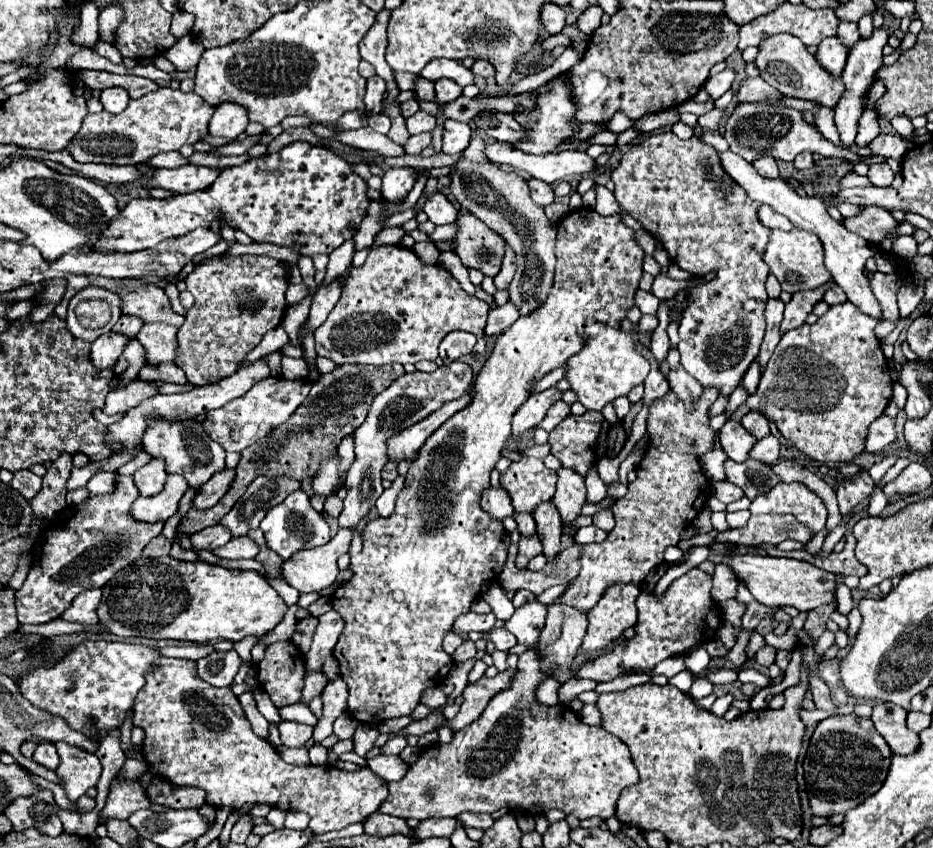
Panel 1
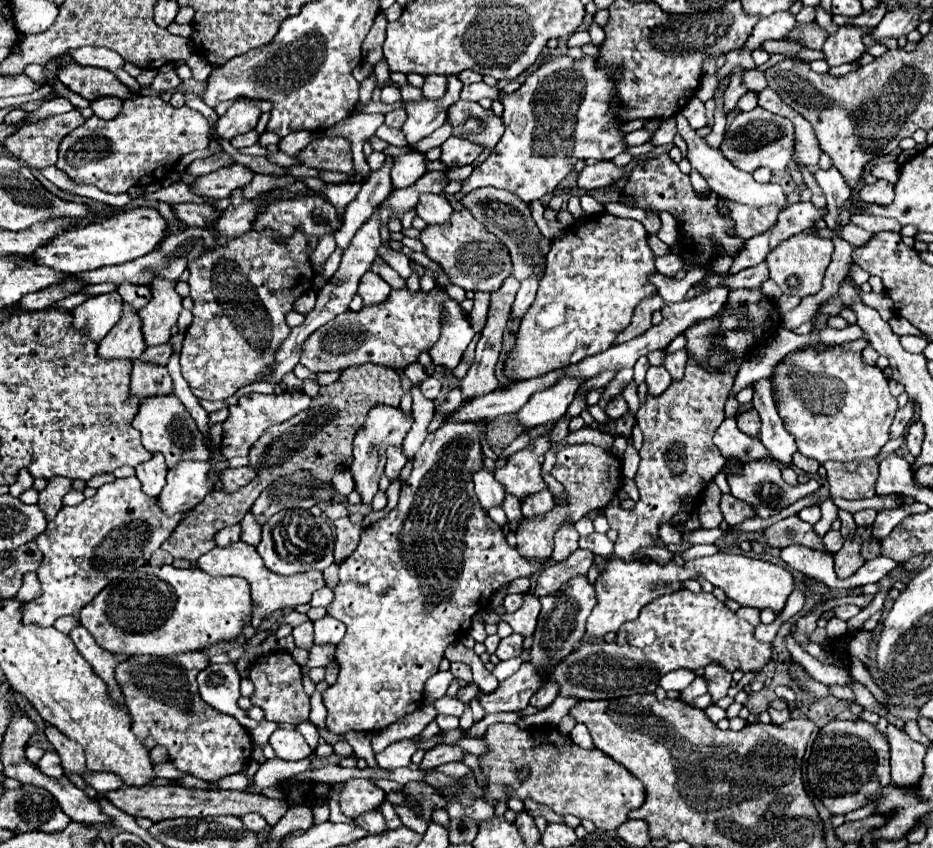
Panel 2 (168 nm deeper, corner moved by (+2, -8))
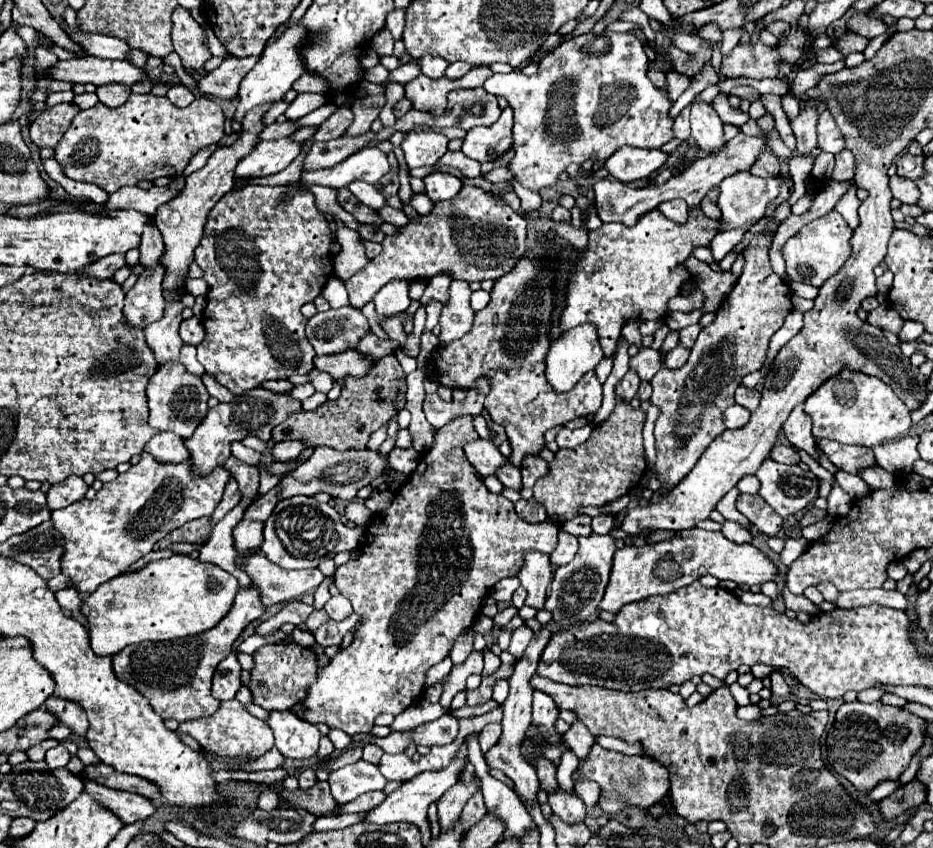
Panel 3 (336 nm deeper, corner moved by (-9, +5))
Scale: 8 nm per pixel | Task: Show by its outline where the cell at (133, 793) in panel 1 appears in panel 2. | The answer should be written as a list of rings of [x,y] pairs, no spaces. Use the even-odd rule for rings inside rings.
[[[82,772],[80,774],[84,778],[84,782],[88,786],[92,786],[98,794],[104,794],[104,792],[110,792],[110,790],[116,790],[120,786],[126,786],[120,776],[112,776],[110,772]]]

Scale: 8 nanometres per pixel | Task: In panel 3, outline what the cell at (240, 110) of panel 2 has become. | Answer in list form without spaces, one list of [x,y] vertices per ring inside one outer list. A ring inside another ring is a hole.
[[[295,23],[273,45],[265,47],[265,51],[263,51],[261,59],[257,61],[257,65],[241,81],[241,87],[239,87],[239,105],[237,105],[237,111],[235,111],[235,121],[237,123],[243,123],[243,115],[247,115],[247,111],[251,111],[253,107],[271,105],[271,103],[283,99],[283,95],[291,89],[293,81],[303,75],[305,67],[303,67],[301,55],[299,55],[303,39],[305,39],[305,31],[303,31],[301,23]]]

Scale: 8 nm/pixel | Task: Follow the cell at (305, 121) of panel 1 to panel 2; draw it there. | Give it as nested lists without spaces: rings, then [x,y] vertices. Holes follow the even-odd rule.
[[[370,74],[370,76],[360,84],[360,102],[362,102],[362,104],[366,104],[366,102],[370,100],[374,88],[376,88],[376,76]]]

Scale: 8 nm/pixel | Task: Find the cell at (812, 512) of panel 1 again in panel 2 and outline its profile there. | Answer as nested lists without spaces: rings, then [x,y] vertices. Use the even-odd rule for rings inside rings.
[[[808,506],[808,508],[800,510],[798,516],[800,516],[804,522],[808,522],[808,524],[816,524],[816,522],[820,520],[820,508],[818,508],[818,506]]]

